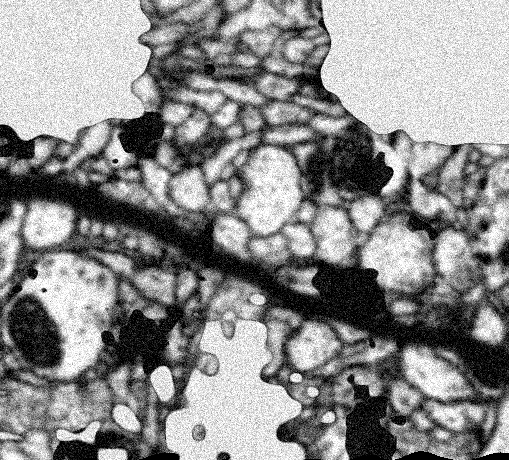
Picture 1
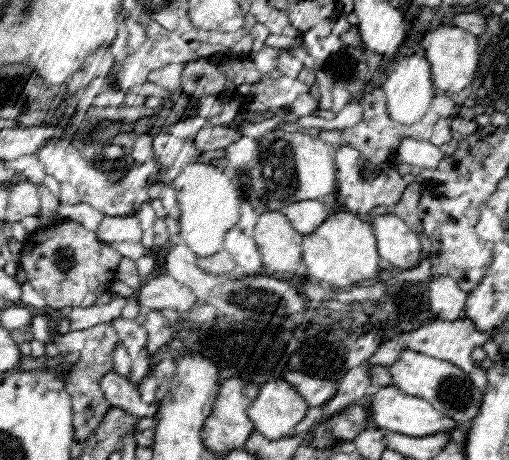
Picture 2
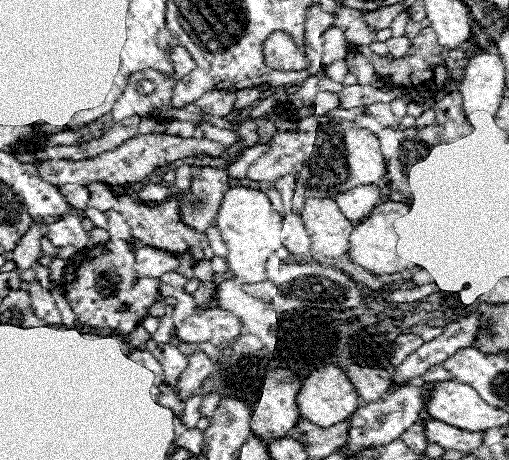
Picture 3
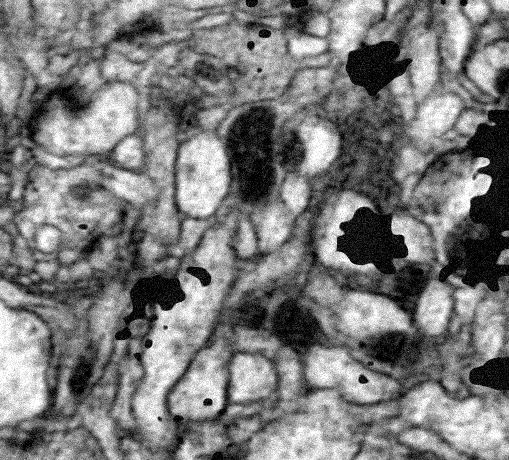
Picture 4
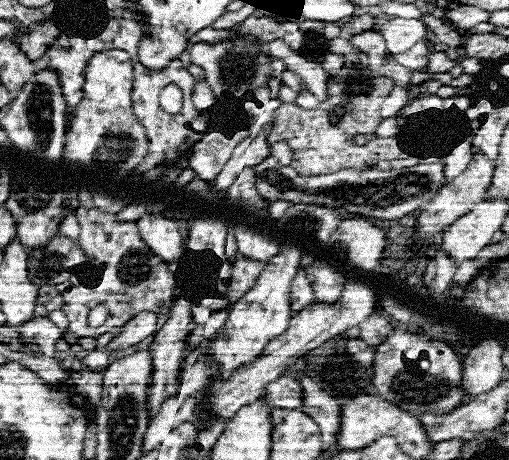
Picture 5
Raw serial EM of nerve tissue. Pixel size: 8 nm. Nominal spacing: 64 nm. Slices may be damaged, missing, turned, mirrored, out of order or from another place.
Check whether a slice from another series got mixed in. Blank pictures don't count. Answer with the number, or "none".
none

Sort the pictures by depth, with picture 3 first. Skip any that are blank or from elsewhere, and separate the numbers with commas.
3, 2, 1, 4, 5

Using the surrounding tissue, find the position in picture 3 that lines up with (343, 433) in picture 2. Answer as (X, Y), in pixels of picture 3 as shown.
(391, 424)

